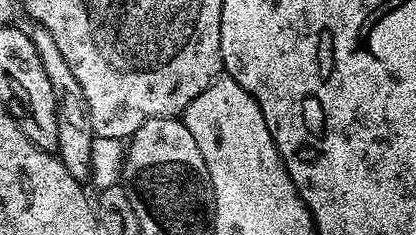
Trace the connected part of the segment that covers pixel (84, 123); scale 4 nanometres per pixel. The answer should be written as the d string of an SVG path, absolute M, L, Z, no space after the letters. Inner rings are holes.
M38 25L32 26L32 28L29 31L31 40L37 49L37 57L41 57L41 65L45 68L45 77L49 77L49 86L53 89L57 101L57 145L55 151L65 165L65 169L69 169L69 173L74 179L90 180L90 158L96 134L89 117L89 105L85 101L85 93L81 93L81 85L77 81L77 77L73 77L73 69L69 69L65 57L61 57L61 49L57 49L49 31Z

